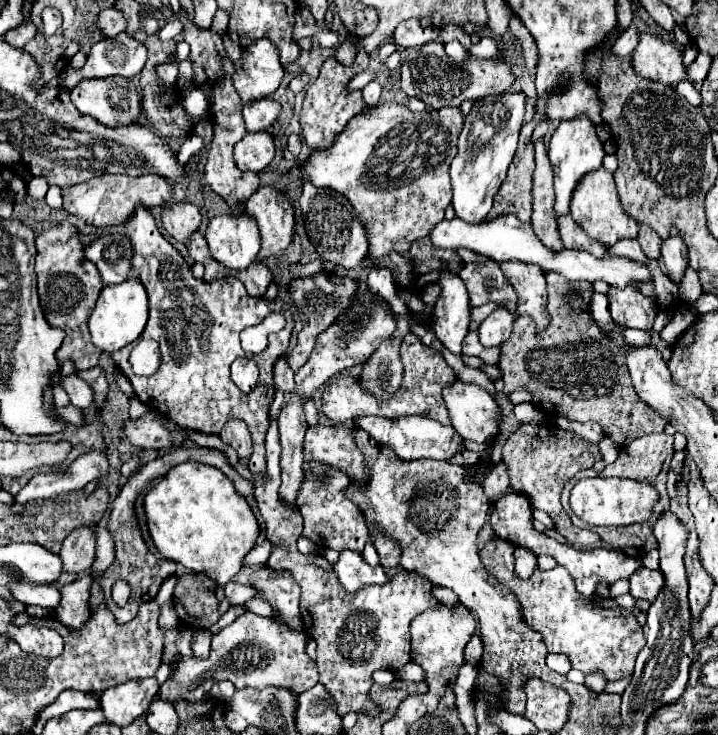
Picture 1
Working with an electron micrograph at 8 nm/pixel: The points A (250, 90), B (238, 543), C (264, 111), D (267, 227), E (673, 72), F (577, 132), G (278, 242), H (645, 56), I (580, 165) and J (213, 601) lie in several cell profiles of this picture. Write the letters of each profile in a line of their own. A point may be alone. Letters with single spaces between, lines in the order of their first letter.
A
B
C
D G
E H
F I
J

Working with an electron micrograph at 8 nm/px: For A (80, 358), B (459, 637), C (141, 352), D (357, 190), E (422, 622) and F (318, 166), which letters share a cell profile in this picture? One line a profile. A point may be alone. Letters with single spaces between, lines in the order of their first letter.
A
B E
C
D F

